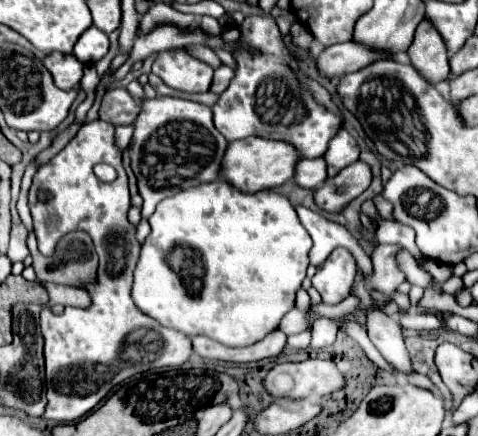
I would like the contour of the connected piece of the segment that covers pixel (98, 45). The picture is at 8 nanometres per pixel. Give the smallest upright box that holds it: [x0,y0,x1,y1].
[73,25,109,63]

